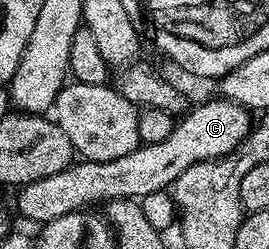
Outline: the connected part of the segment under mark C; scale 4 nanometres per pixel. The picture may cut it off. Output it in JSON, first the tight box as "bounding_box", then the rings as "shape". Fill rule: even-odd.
{"bounding_box":[17,96,251,224],"shape":[[[215,96],[179,117],[172,132],[168,132],[167,138],[160,140],[160,144],[141,143],[128,152],[128,156],[120,156],[117,160],[78,160],[66,170],[21,187],[17,191],[18,210],[28,221],[45,224],[56,220],[56,216],[68,216],[73,210],[97,207],[94,206],[97,202],[105,204],[121,198],[141,200],[154,192],[169,191],[175,180],[192,168],[192,164],[211,162],[213,158],[233,154],[246,141],[251,129],[251,111],[232,100]]]}

